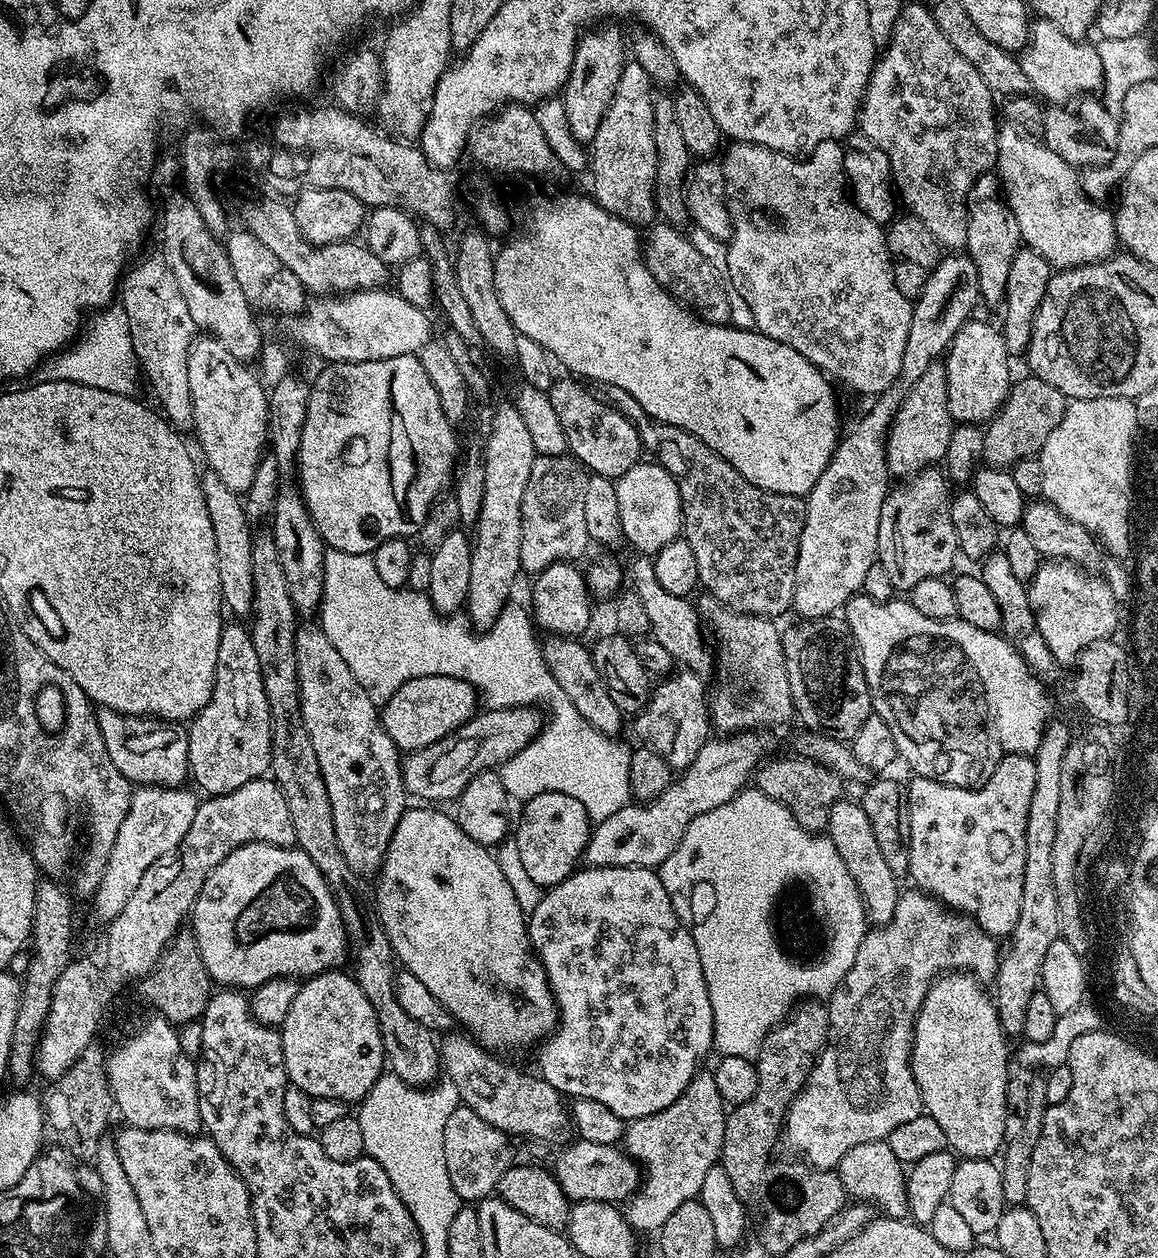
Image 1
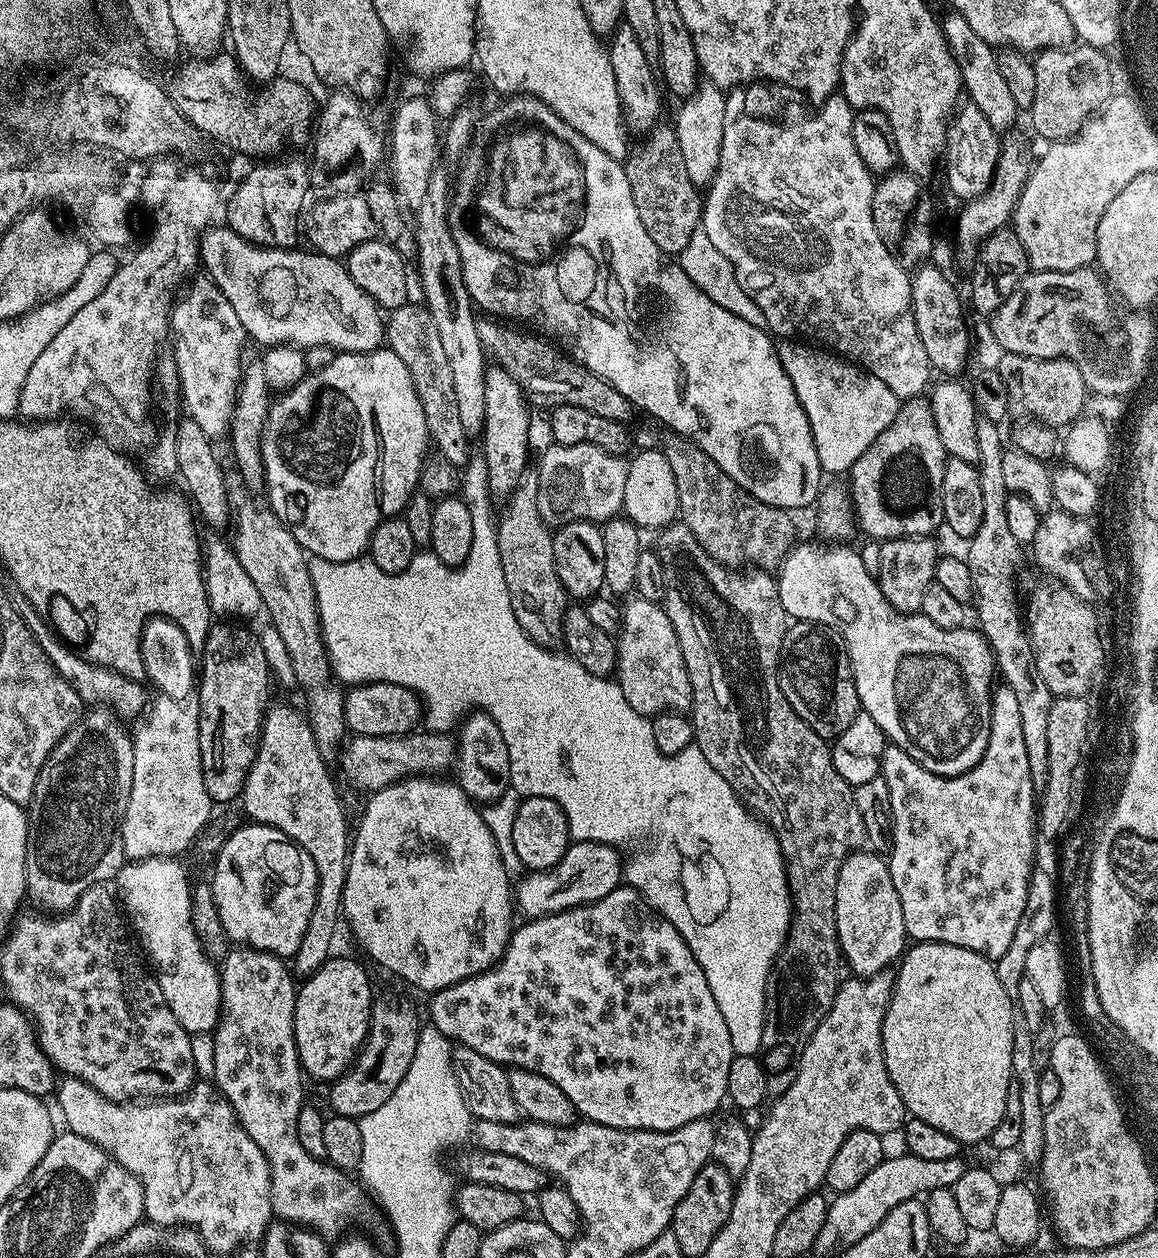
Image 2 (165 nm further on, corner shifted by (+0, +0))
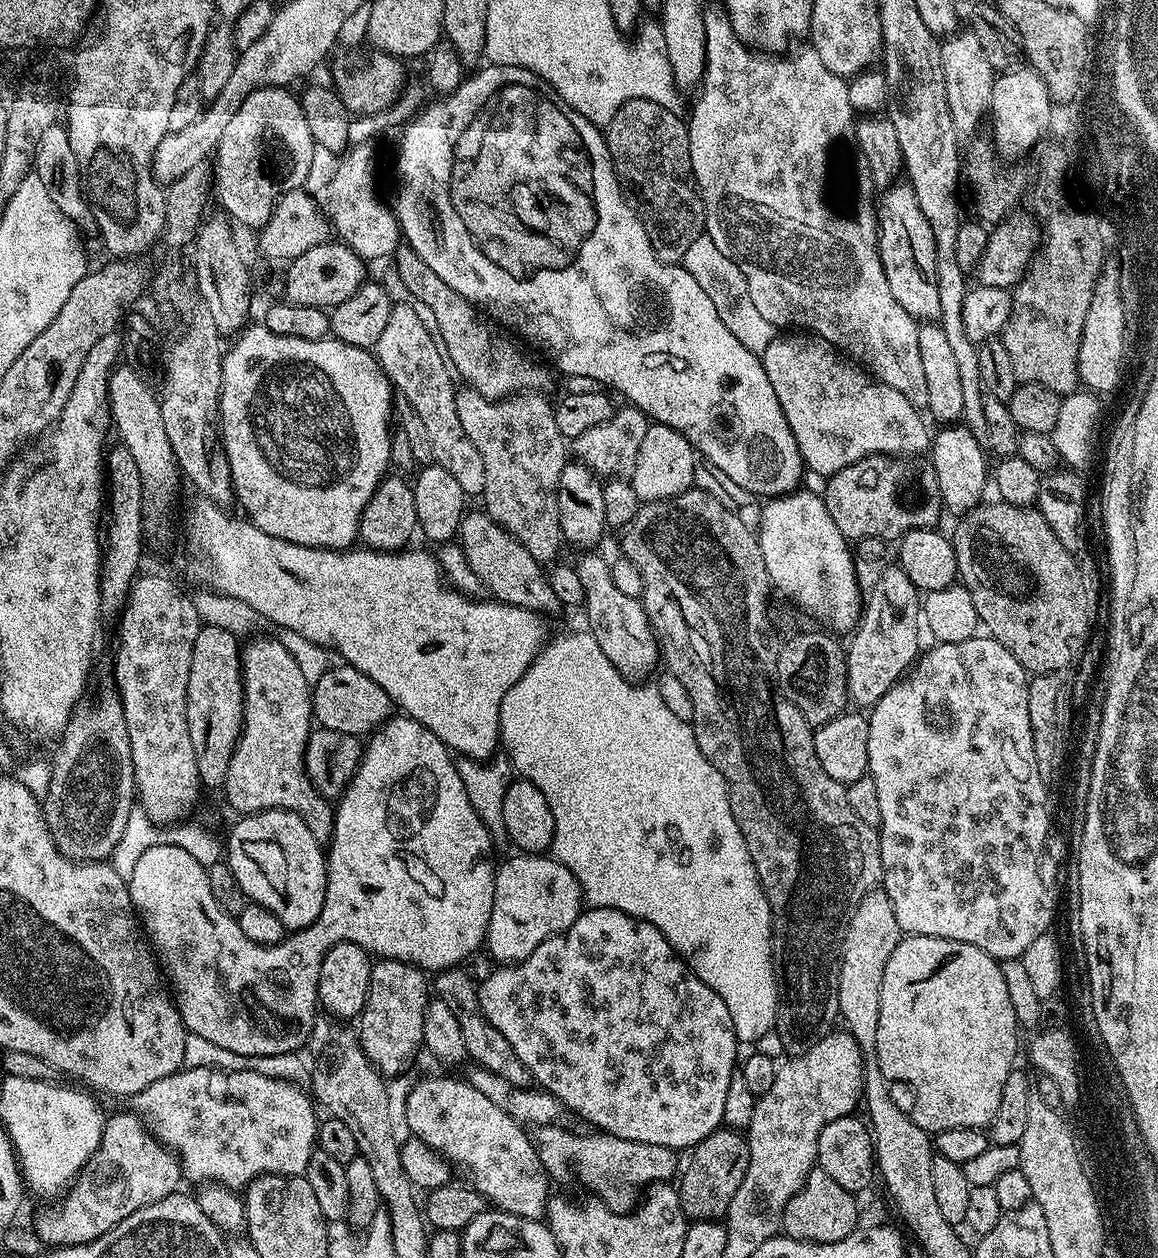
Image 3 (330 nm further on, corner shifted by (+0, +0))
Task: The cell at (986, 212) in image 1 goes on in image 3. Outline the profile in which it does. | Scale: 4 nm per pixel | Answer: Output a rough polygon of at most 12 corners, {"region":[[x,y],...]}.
{"region":[[957,30],[940,46],[946,106],[957,137],[992,107],[994,69],[978,38]]}

